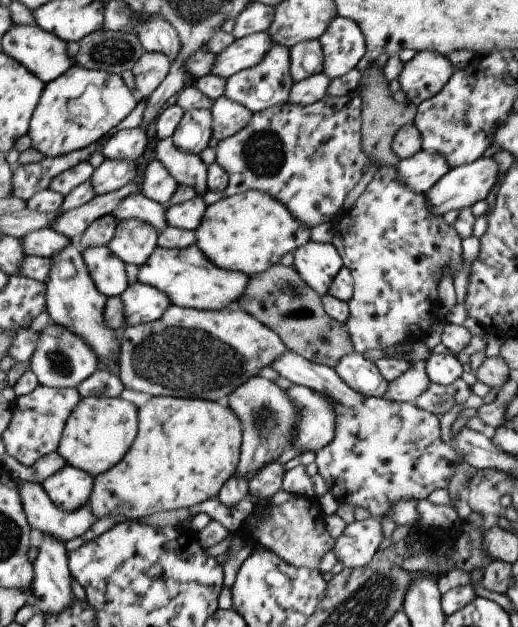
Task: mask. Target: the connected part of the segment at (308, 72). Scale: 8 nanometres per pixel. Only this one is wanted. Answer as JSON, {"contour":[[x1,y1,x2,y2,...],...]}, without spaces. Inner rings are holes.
{"contour":[[318,40,295,43,289,48,289,72,293,82,322,72,323,53]]}

